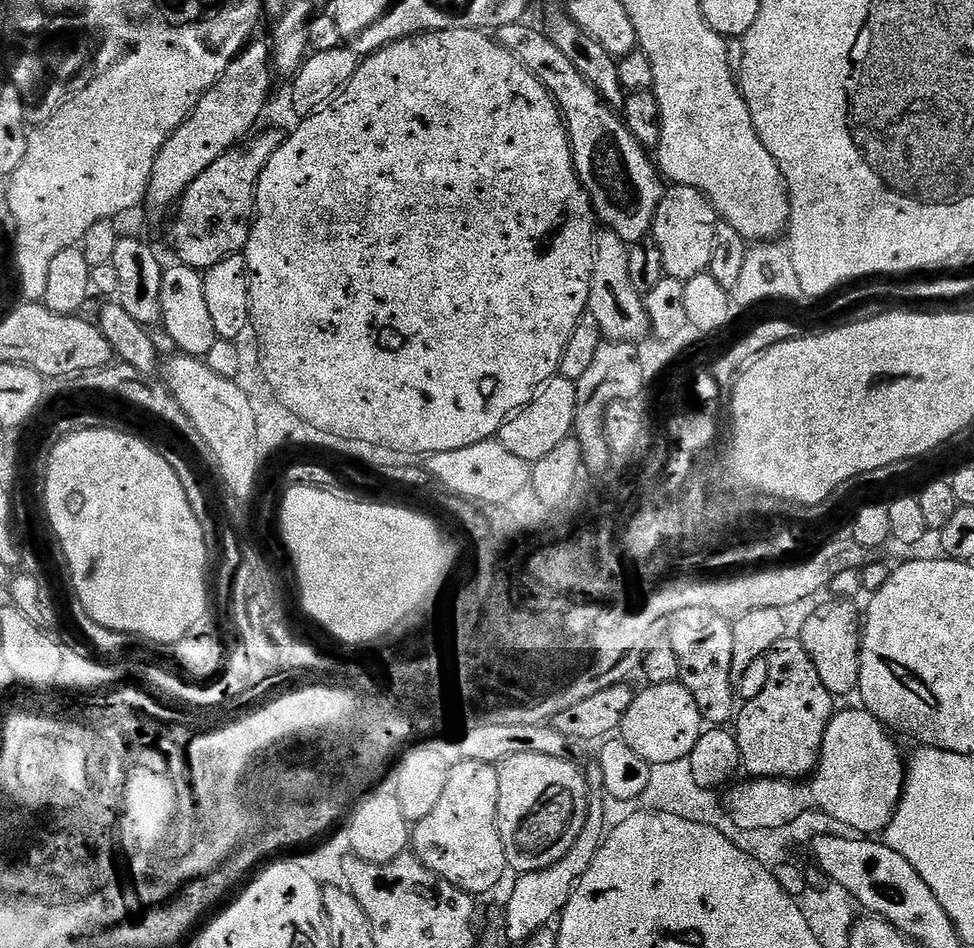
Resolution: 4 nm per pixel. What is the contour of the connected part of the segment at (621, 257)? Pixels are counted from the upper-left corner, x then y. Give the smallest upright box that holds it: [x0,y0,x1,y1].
[588,230,650,342]

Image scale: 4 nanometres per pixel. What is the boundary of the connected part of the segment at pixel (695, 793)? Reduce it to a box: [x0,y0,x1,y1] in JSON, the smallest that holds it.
[641,758,864,870]

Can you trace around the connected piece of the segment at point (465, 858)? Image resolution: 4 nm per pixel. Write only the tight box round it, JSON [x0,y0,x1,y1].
[410,759,509,898]

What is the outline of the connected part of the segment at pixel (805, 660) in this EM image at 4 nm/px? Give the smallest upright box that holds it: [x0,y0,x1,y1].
[734,638,834,782]

